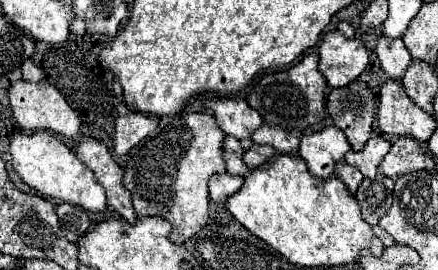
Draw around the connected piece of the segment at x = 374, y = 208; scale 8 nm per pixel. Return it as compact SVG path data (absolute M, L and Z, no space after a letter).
M381 173L375 179L363 179L363 183L359 185L355 199L361 205L363 219L371 227L377 225L379 219L389 211L391 195L393 195L393 181Z

